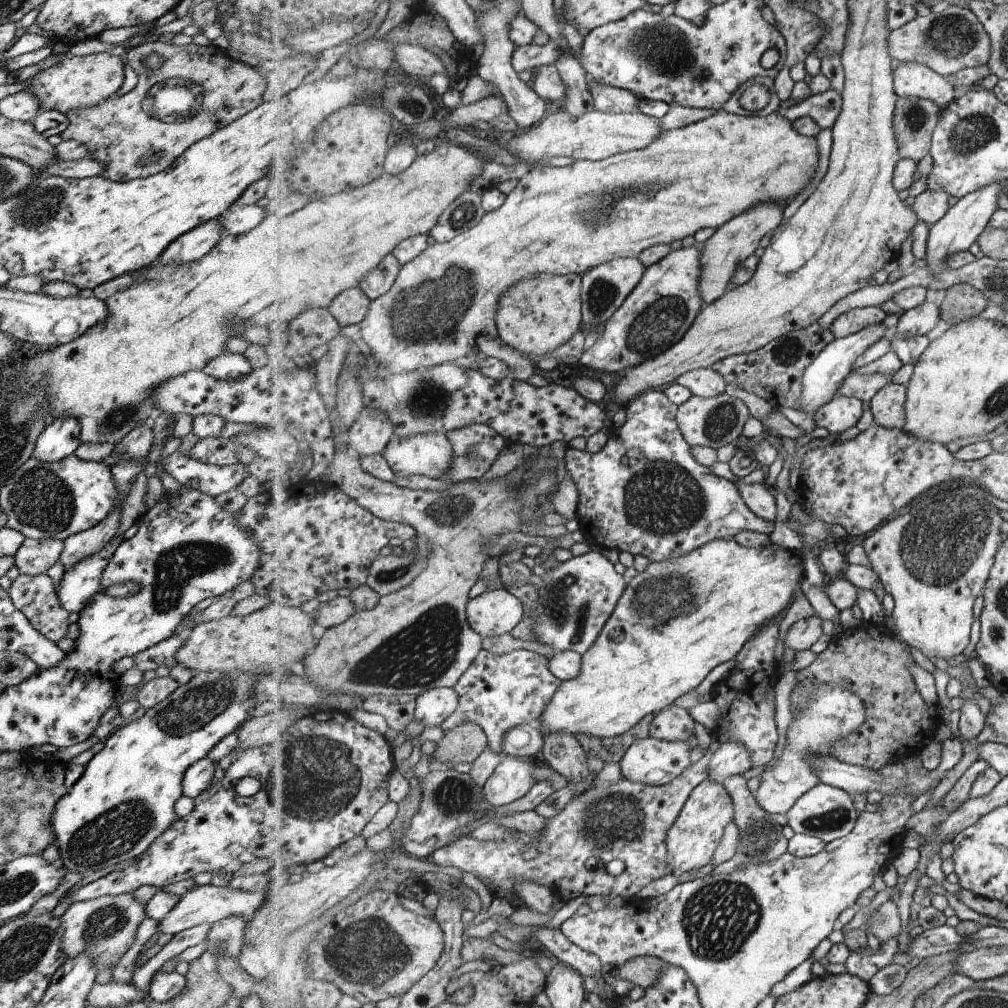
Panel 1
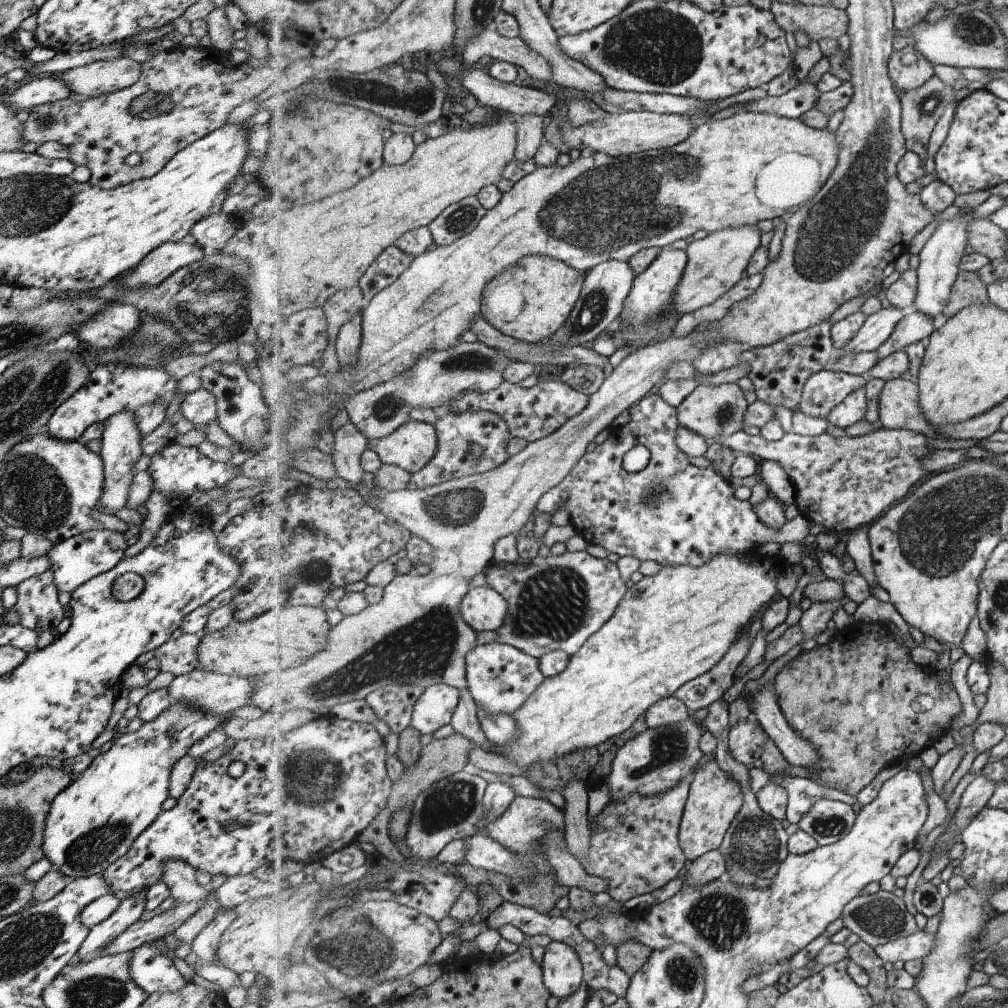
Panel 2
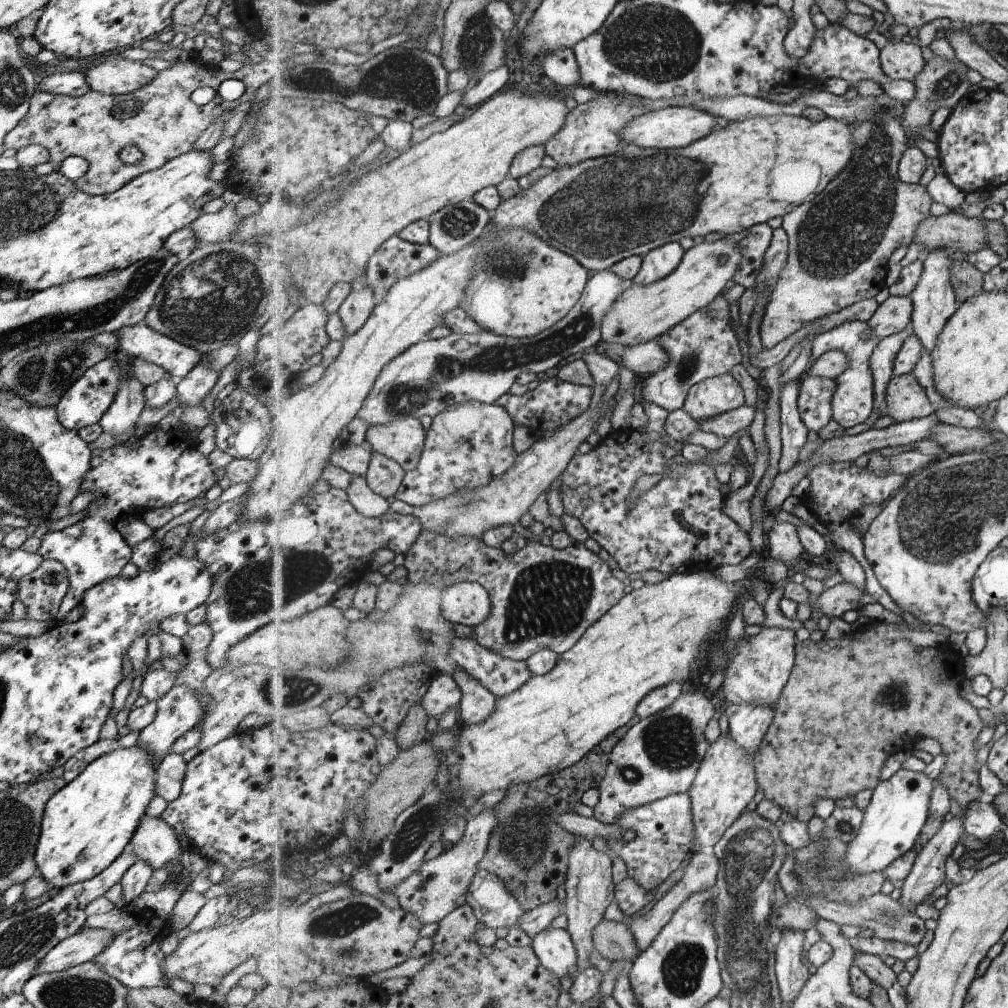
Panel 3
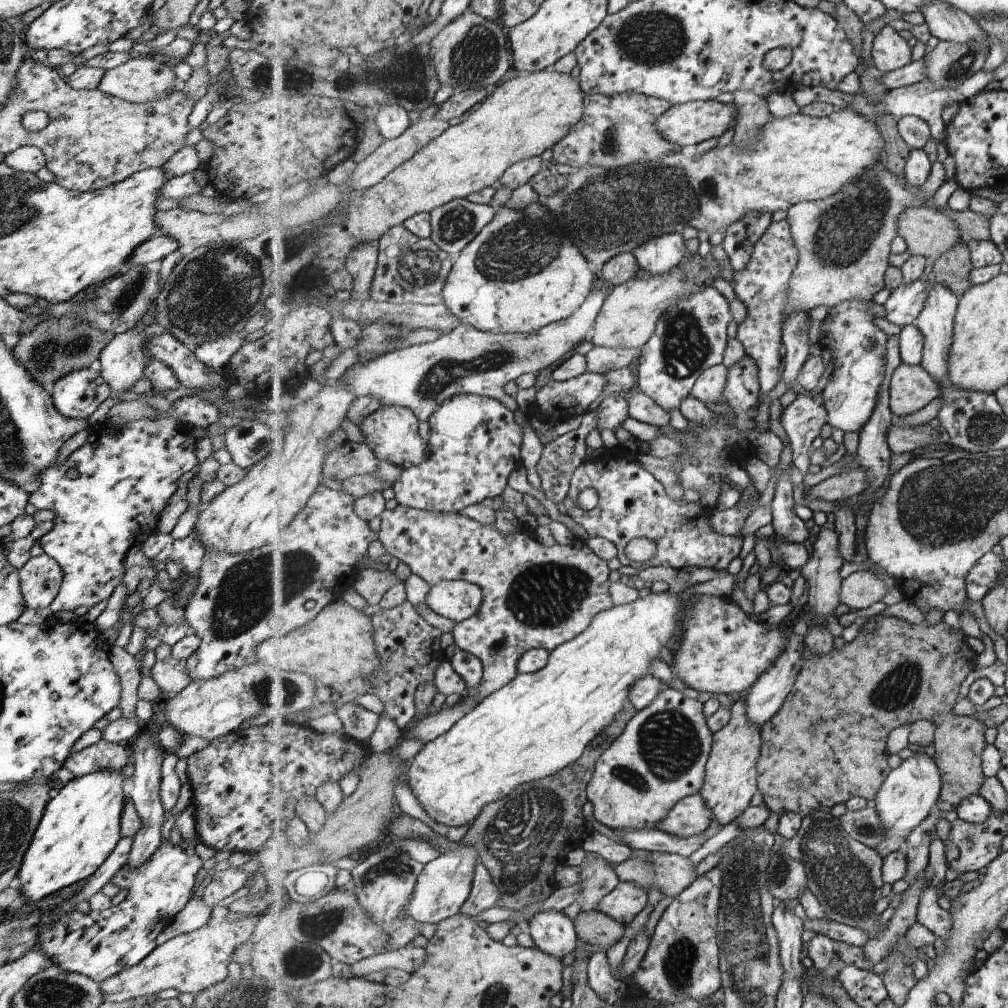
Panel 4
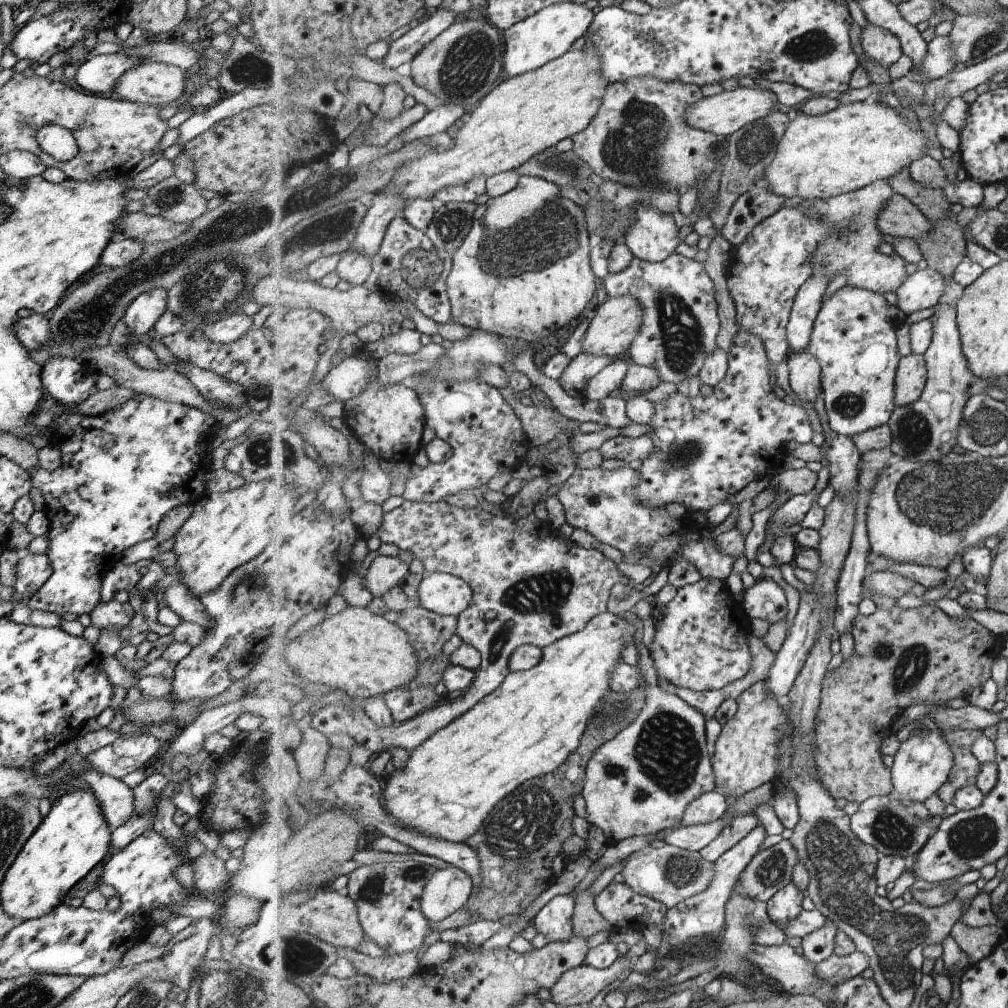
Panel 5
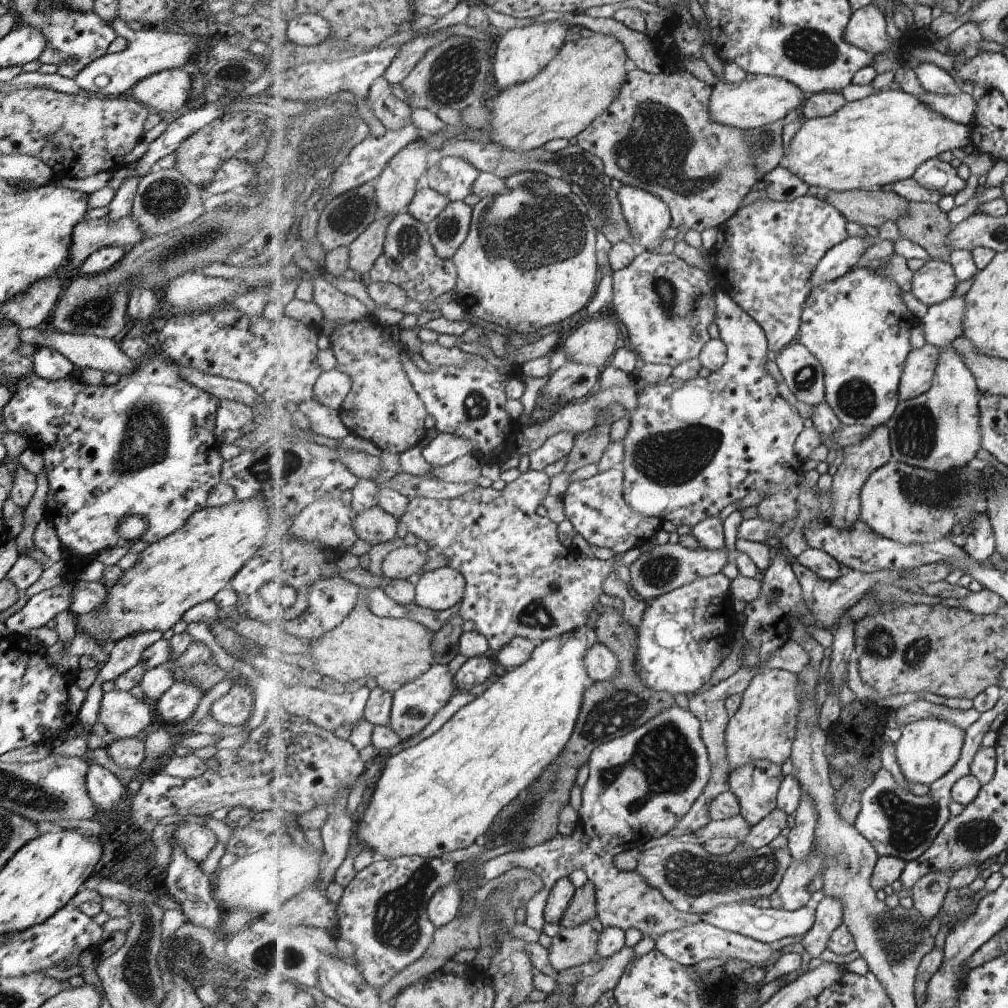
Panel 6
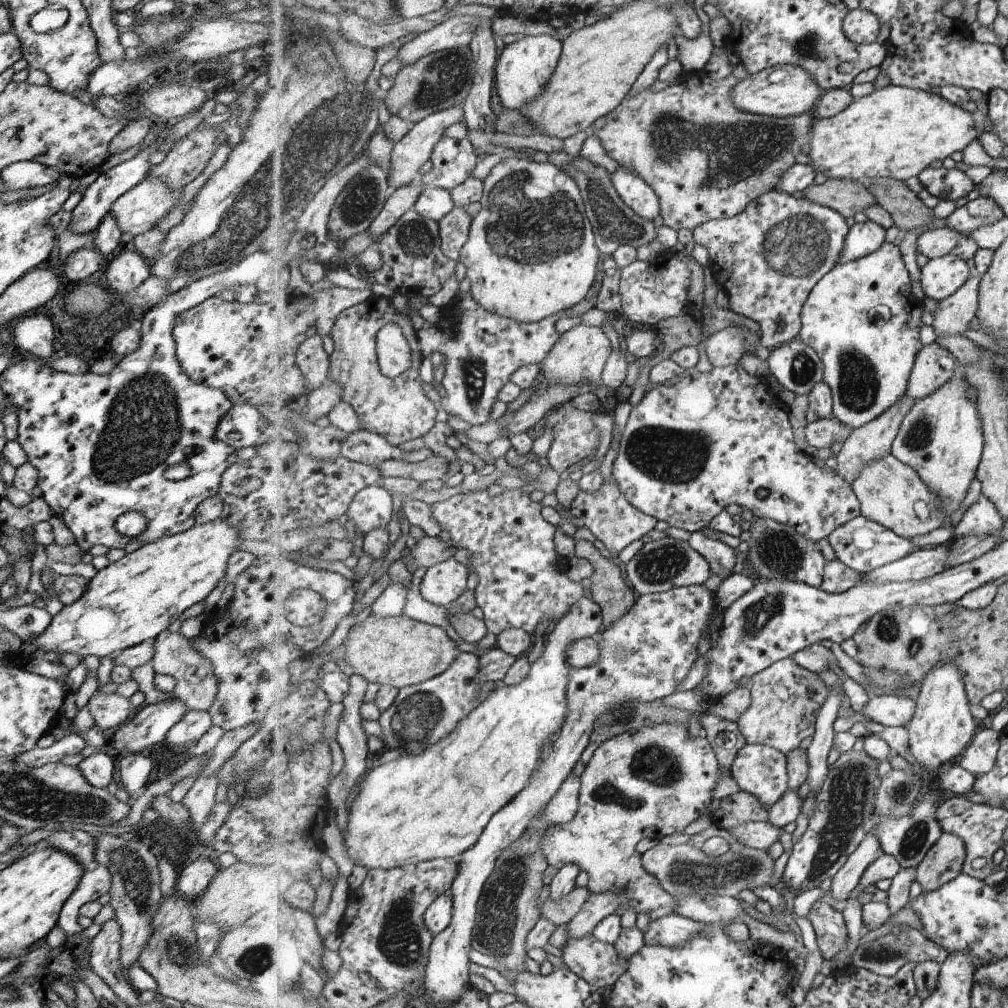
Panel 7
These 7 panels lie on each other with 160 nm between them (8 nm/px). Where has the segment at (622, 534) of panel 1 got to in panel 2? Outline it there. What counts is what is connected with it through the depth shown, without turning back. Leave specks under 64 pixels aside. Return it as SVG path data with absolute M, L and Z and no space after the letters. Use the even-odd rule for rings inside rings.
M659 394L649 395L644 400L641 400L641 402L637 405L634 405L630 410L630 416L631 420L629 423L623 427L611 429L609 437L605 440L605 442L596 446L593 452L589 452L589 454L586 453L584 457L581 458L581 461L577 464L577 466L573 468L572 474L569 474L569 477L565 478L565 481L561 482L560 486L549 490L549 493L545 494L544 498L541 498L541 501L537 504L537 513L550 513L553 515L553 513L557 512L559 508L565 508L565 510L571 514L573 527L576 532L581 535L586 542L593 545L600 545L609 553L615 553L619 555L619 557L631 556L638 559L639 562L647 562L651 560L661 566L688 565L699 567L703 566L703 564L707 564L707 562L709 562L709 558L713 558L713 556L717 556L717 554L729 554L729 556L753 555L756 548L769 544L769 542L783 545L787 542L801 543L805 538L807 538L809 535L809 526L811 521L809 521L805 516L797 514L797 516L788 521L781 530L775 531L772 527L761 522L758 518L757 512L753 510L753 506L751 506L751 502L749 502L749 500L737 499L737 496L735 496L736 489L732 487L729 479L725 478L723 475L719 475L713 467L701 469L695 466L695 464L691 464L691 462L689 462L689 456L685 454L685 452L679 447L679 444L677 444L677 432L679 432L680 429L678 408L670 406ZM640 445L647 446L647 448L649 448L652 455L651 462L649 466L647 466L645 470L641 470L641 472L627 472L627 470L623 468L625 454L627 454L629 450L635 448L635 446ZM563 492L568 492L569 494L566 502L563 502L563 498L561 498L561 496L563 496Z

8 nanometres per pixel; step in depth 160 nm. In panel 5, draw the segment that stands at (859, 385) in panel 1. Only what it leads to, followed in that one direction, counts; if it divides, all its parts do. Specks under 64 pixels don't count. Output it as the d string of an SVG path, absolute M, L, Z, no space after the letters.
M737 320L738 331L737 334L733 337L733 342L731 343L731 348L728 350L729 364L728 364L728 373L725 375L725 378L721 380L720 383L717 383L712 387L712 393L710 395L699 394L691 398L686 394L676 390L674 393L667 395L666 399L661 402L654 402L655 405L655 414L651 419L651 422L647 424L647 432L645 434L650 437L650 440L653 444L650 453L646 458L644 458L640 467L636 469L638 472L638 487L636 488L636 494L639 495L640 503L643 506L649 507L650 509L663 509L667 504L682 504L687 512L687 516L691 513L703 512L707 513L718 504L726 503L733 498L733 494L741 492L743 488L747 488L751 482L754 480L759 480L759 478L773 478L775 475L778 475L782 470L786 468L786 463L789 458L789 450L787 448L788 444L793 441L798 443L805 444L806 442L811 442L813 440L813 428L811 428L811 422L809 422L809 416L805 409L801 406L795 404L787 404L785 400L779 398L775 394L775 390L772 388L772 372L770 370L770 358L768 357L768 350L764 345L763 339L753 331L744 329L739 326Z

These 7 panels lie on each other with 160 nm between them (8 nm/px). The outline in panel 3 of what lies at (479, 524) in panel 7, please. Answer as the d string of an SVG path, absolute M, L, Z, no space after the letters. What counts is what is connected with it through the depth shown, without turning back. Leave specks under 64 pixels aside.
M441 527L435 532L422 530L419 540L405 555L408 579L419 583L430 582L430 585L442 589L462 581L480 583L492 595L494 609L489 620L475 627L474 640L497 654L503 654L505 658L527 661L544 649L553 650L559 655L569 652L588 633L589 628L601 621L625 596L625 584L613 576L613 570L601 560L599 554L591 552L583 543L557 550L552 545L541 544L538 539L515 552L511 558L505 550L487 546L482 538L453 538L442 532Z

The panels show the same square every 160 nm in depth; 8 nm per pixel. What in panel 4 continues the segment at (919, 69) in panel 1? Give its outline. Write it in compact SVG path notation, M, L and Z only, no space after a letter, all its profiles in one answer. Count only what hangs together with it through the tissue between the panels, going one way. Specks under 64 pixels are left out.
M887 25L874 39L872 57L881 72L889 73L914 61L913 45L904 38L903 33Z

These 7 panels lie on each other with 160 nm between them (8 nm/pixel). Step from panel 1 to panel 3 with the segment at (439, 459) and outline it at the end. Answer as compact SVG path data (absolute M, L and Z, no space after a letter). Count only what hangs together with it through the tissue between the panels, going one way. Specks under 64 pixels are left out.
M404 416L385 426L370 426L366 441L373 451L397 460L409 473L420 465L427 438L428 432L419 418Z

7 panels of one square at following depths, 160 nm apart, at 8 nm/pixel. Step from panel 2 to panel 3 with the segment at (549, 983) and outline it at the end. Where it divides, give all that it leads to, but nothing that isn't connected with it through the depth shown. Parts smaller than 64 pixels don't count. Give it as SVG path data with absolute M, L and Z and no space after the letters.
M547 928L532 940L540 962L558 979L572 981L579 970L579 952L568 930Z

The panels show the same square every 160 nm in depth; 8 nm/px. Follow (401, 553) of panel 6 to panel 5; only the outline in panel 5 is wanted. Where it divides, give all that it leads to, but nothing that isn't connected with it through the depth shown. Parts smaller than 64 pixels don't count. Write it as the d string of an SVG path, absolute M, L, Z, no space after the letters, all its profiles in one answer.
M379 555L365 577L365 588L373 598L382 598L389 590L401 585L409 574L409 564L393 556Z

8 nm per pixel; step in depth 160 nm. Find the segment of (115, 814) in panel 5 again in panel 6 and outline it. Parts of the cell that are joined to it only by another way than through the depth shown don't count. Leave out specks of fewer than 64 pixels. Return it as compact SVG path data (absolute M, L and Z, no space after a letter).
M92 763L86 768L84 785L97 812L109 812L117 808L117 800L123 797L126 791L126 786L107 768Z

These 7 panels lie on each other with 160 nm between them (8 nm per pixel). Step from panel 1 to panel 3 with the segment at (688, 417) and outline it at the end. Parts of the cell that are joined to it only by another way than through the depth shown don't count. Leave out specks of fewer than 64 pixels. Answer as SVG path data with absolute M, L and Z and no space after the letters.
M732 373L715 376L693 386L684 410L698 423L719 418L746 404L746 395Z

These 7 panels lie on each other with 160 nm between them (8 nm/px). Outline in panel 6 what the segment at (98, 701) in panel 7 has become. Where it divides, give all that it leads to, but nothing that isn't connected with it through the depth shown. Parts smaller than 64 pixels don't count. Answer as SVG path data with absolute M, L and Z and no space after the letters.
M113 690L102 694L97 721L106 728L109 739L122 739L145 730L154 714L152 702L134 698L129 691Z

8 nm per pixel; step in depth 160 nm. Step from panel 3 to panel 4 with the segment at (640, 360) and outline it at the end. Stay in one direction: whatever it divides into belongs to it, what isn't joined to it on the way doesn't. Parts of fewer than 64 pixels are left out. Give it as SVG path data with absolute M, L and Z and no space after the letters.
M593 347L587 354L588 373L603 374L611 370L628 368L641 360L643 349Z

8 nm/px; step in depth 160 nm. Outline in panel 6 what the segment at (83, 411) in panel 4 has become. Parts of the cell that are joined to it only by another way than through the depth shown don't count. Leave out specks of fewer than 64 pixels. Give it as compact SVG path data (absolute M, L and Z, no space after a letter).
M37 347L32 356L32 371L45 380L57 380L73 373L73 365L52 348Z

